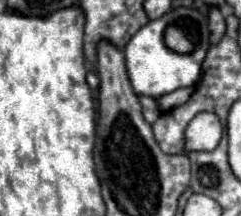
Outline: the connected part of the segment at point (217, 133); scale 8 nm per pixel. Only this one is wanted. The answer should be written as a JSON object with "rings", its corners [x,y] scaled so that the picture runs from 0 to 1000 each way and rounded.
{"rings":[[[826,523],[776,588],[776,699],[884,699],[917,653],[925,597],[884,523]]]}

